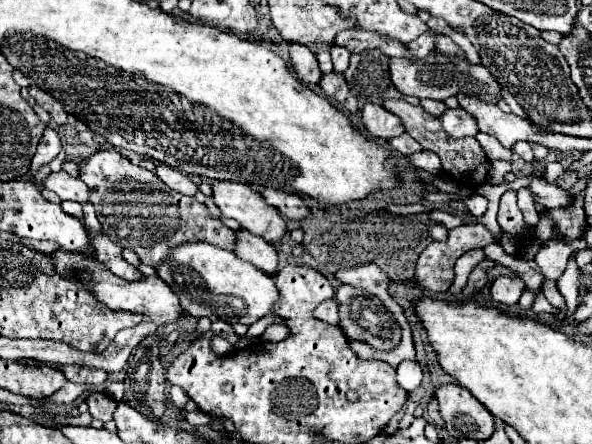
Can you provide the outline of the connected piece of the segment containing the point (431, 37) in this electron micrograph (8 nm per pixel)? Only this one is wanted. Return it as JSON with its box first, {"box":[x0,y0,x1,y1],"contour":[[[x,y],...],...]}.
{"box":[407,29,437,57],"contour":[[[429,29],[421,37],[417,37],[413,43],[409,43],[407,47],[411,49],[413,57],[427,57],[435,49],[435,37],[437,37],[437,31]]]}

